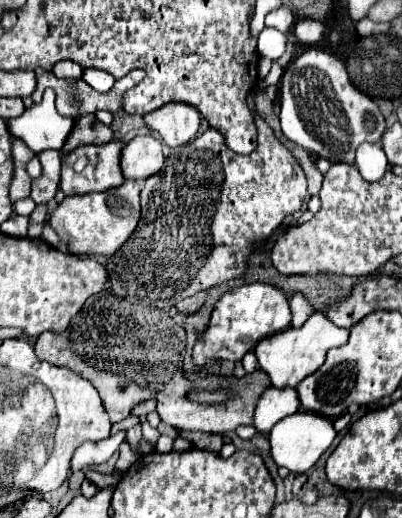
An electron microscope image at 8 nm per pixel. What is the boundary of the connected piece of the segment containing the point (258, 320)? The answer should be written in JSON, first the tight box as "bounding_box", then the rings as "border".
{"bounding_box":[192,283,292,365],"border":[[[250,283],[242,287],[234,287],[222,295],[222,299],[214,305],[212,319],[202,335],[202,339],[194,345],[192,359],[196,365],[206,365],[212,357],[238,361],[246,351],[252,351],[262,337],[270,337],[278,331],[290,327],[292,311],[288,297],[282,289],[270,283]]]}

